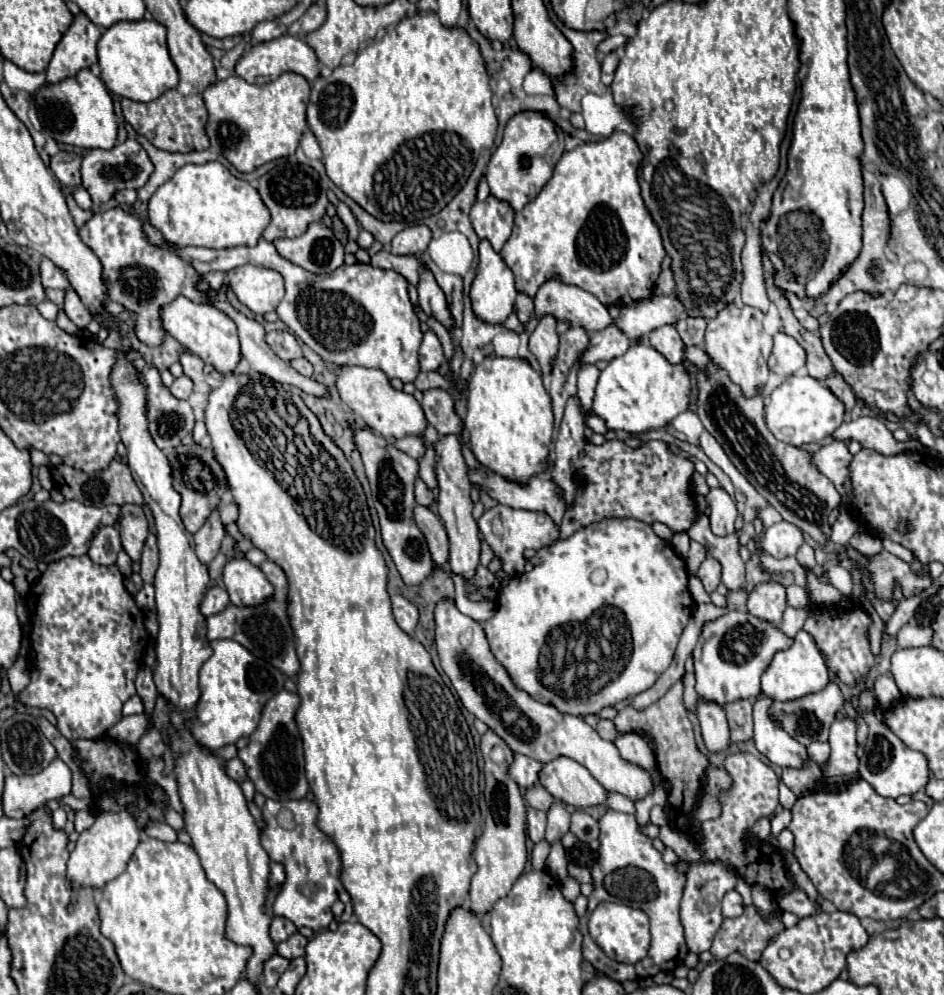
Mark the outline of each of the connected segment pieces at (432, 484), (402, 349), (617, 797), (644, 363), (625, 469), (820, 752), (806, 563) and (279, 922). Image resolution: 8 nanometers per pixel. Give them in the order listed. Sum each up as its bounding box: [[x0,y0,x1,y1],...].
[[418,447,436,489],[178,239,422,383],[606,791,636,813],[592,341,692,433],[550,395,696,539],[808,741,830,767],[796,543,824,575],[270,917,296,943]]

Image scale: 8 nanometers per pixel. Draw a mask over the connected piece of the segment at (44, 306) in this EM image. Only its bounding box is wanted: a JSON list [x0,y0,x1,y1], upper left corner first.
[37,301,59,320]

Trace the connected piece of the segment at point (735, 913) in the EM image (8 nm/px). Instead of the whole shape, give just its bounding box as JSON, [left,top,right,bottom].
[722,891,744,917]

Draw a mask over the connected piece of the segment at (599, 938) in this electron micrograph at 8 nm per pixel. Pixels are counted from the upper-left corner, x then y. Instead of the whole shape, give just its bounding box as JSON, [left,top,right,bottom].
[590,903,650,963]

